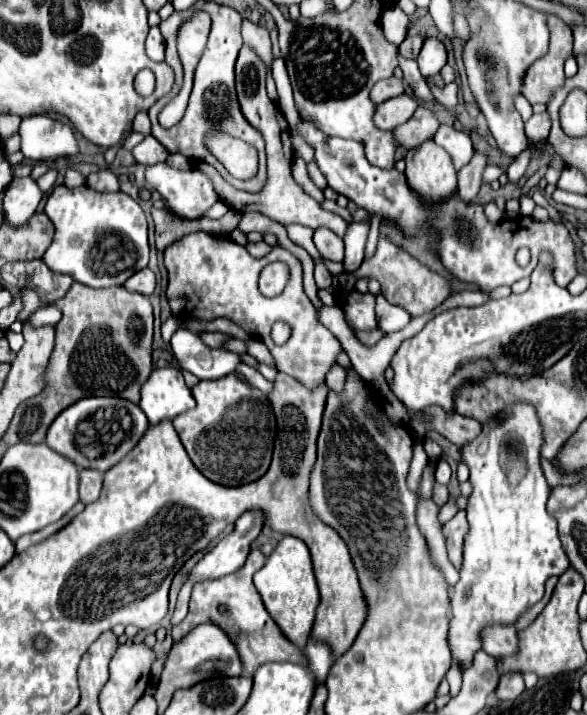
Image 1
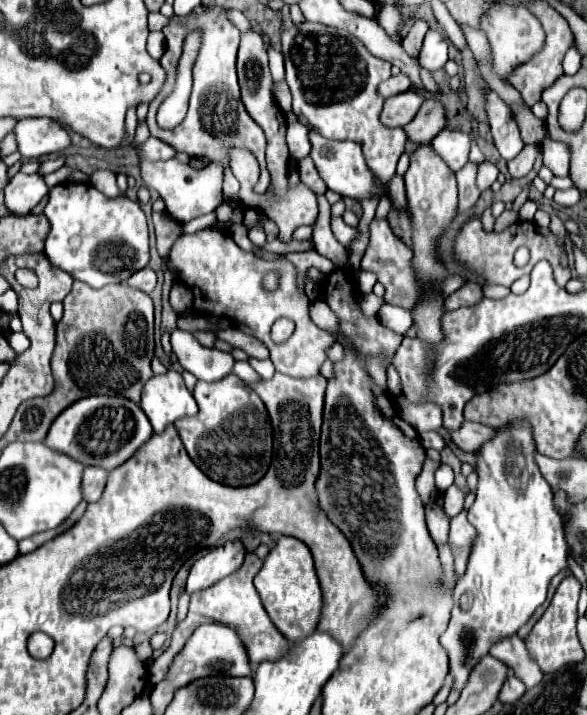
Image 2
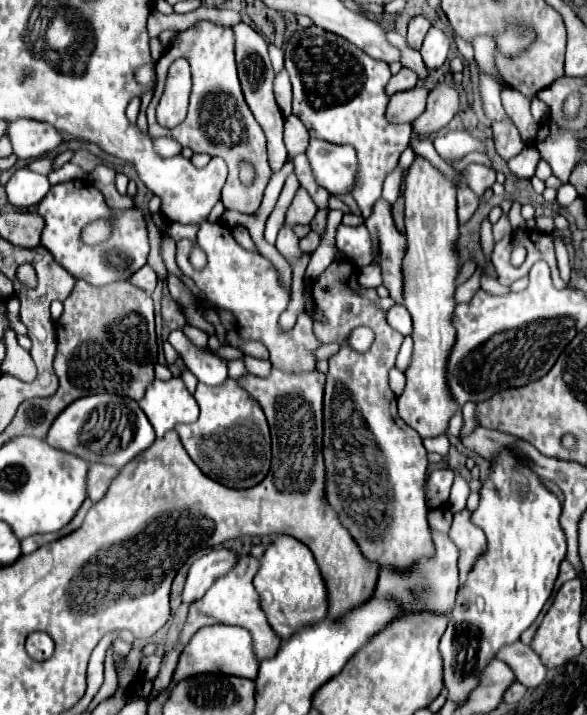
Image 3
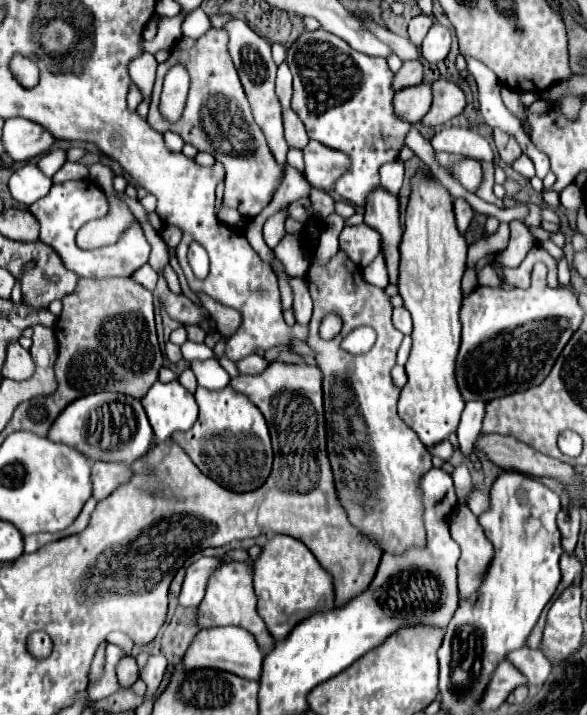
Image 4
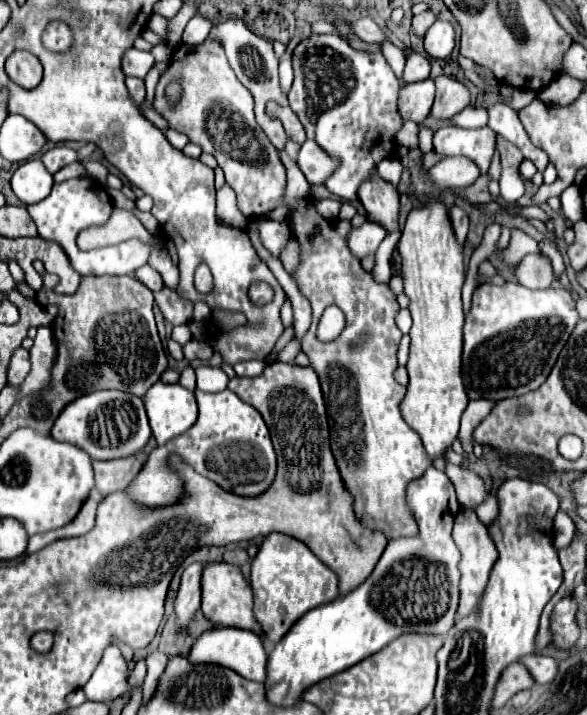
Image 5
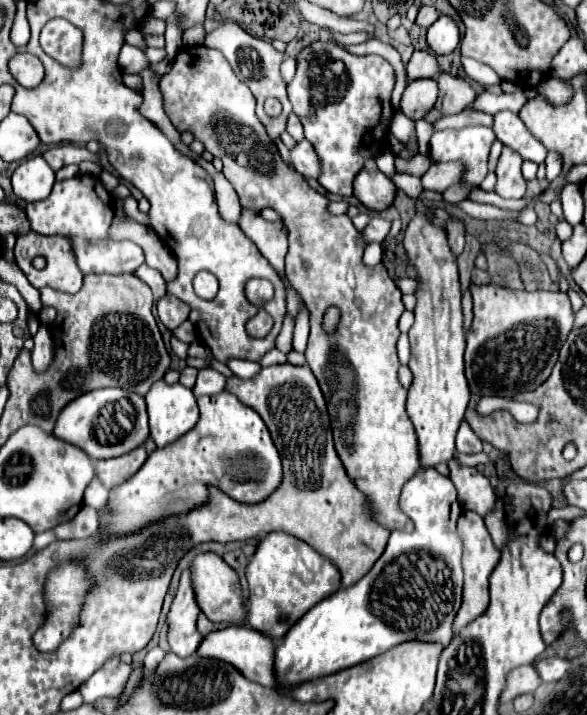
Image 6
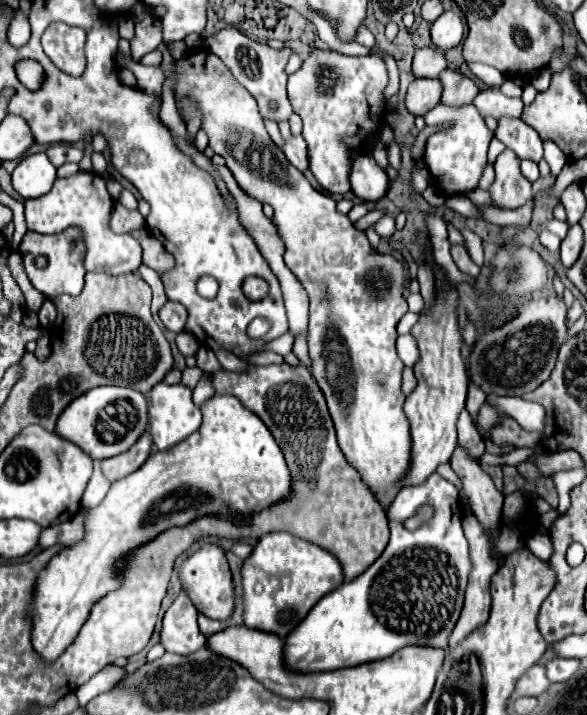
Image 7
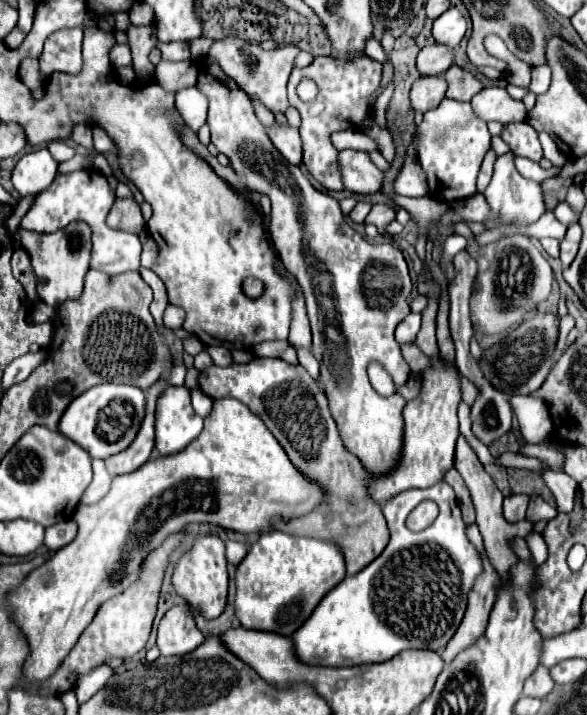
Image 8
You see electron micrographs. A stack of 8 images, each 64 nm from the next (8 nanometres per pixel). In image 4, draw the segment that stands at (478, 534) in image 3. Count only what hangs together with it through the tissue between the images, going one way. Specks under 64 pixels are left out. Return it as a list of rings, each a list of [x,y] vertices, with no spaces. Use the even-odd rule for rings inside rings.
[[[466,504],[458,506],[456,512],[452,512],[450,534],[462,550],[462,556],[458,560],[460,600],[468,600],[472,594],[478,592],[486,576],[484,572],[492,562],[494,546],[486,538],[478,518],[472,514],[472,510]]]

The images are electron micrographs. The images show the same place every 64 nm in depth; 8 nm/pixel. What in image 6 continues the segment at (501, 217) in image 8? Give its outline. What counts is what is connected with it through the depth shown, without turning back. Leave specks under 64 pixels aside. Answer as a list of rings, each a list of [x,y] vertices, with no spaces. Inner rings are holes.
[[[508,150],[508,154],[502,154],[500,160],[498,160],[498,166],[496,166],[496,176],[498,176],[498,182],[496,182],[496,188],[494,192],[502,198],[524,198],[526,194],[526,180],[520,172],[520,166],[522,166],[522,158]]]

